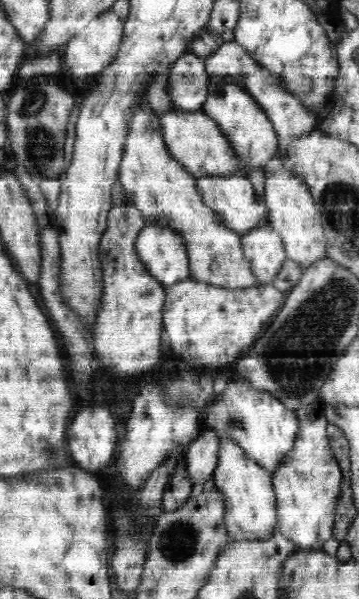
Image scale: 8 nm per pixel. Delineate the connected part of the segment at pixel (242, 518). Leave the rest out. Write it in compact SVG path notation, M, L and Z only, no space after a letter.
M226 435L219 436L219 453L217 467L213 473L215 491L224 494L226 504L225 528L230 541L245 539L271 539L278 532L276 494L272 475L253 458L249 458L242 447L231 441Z

